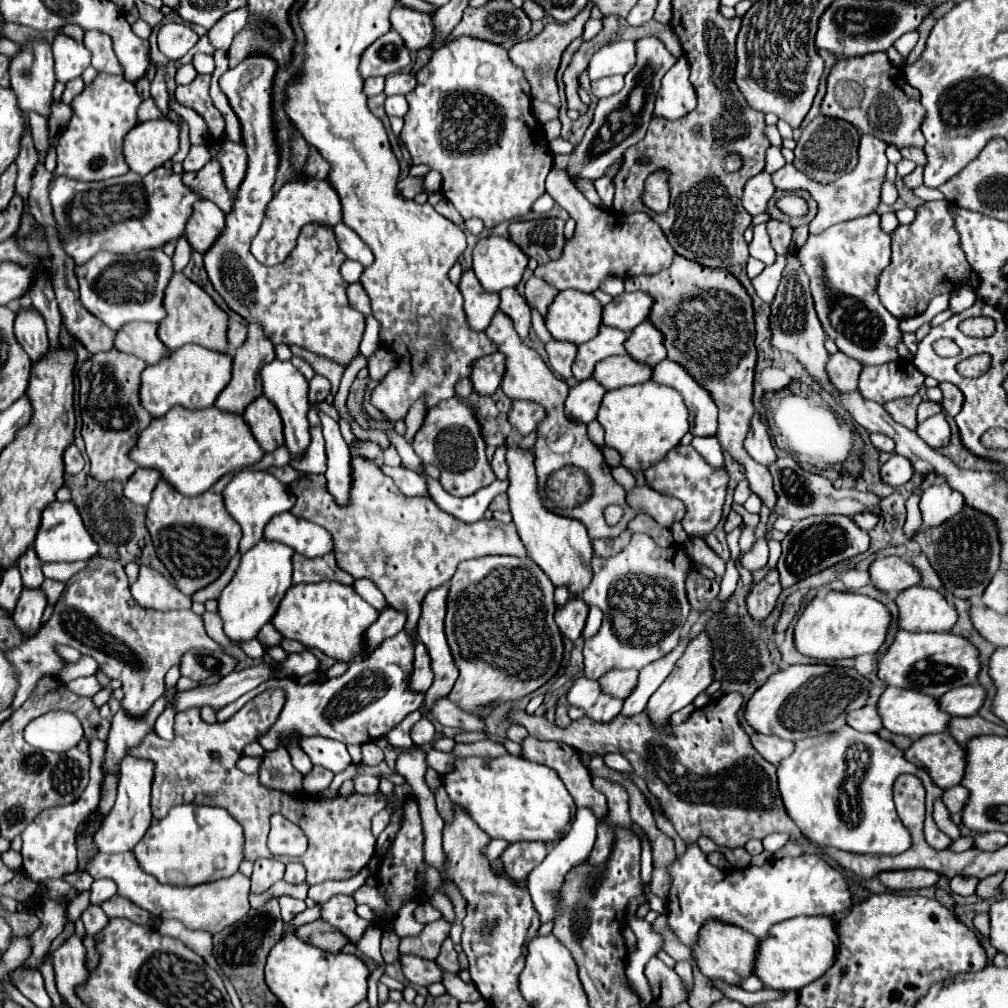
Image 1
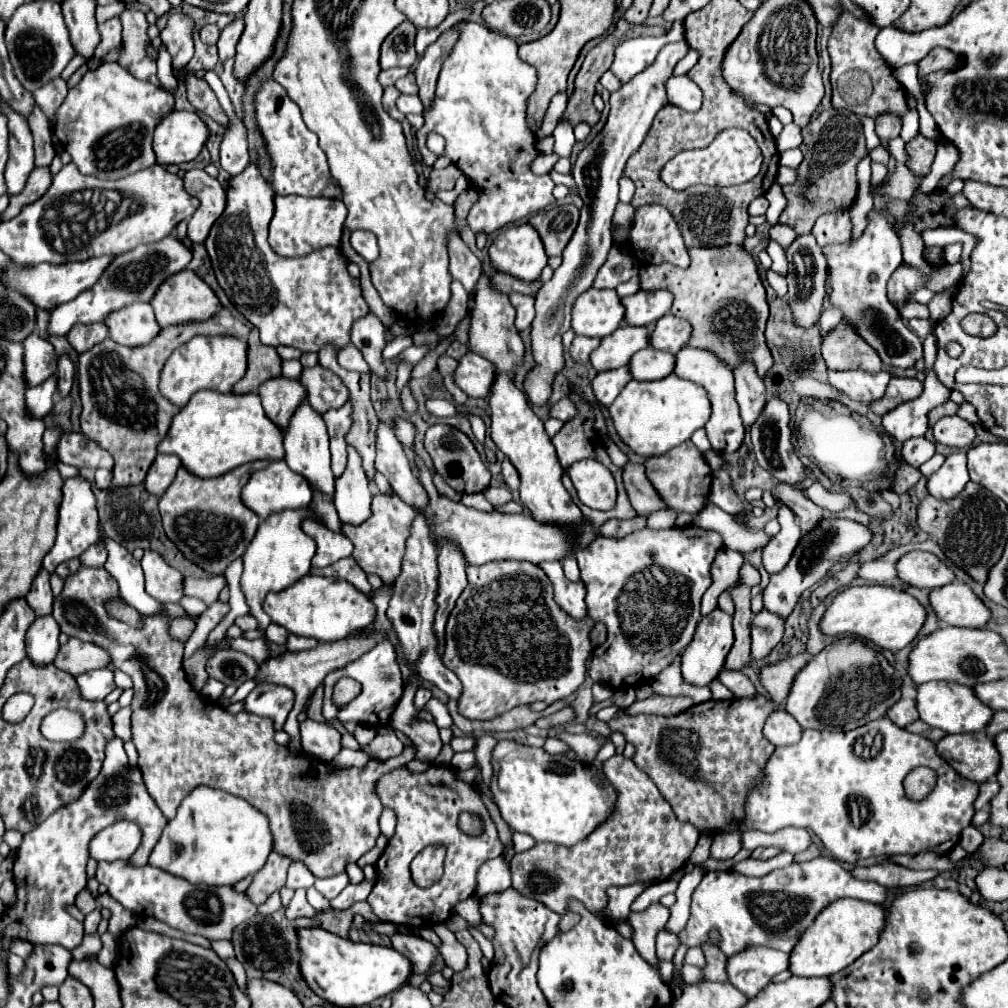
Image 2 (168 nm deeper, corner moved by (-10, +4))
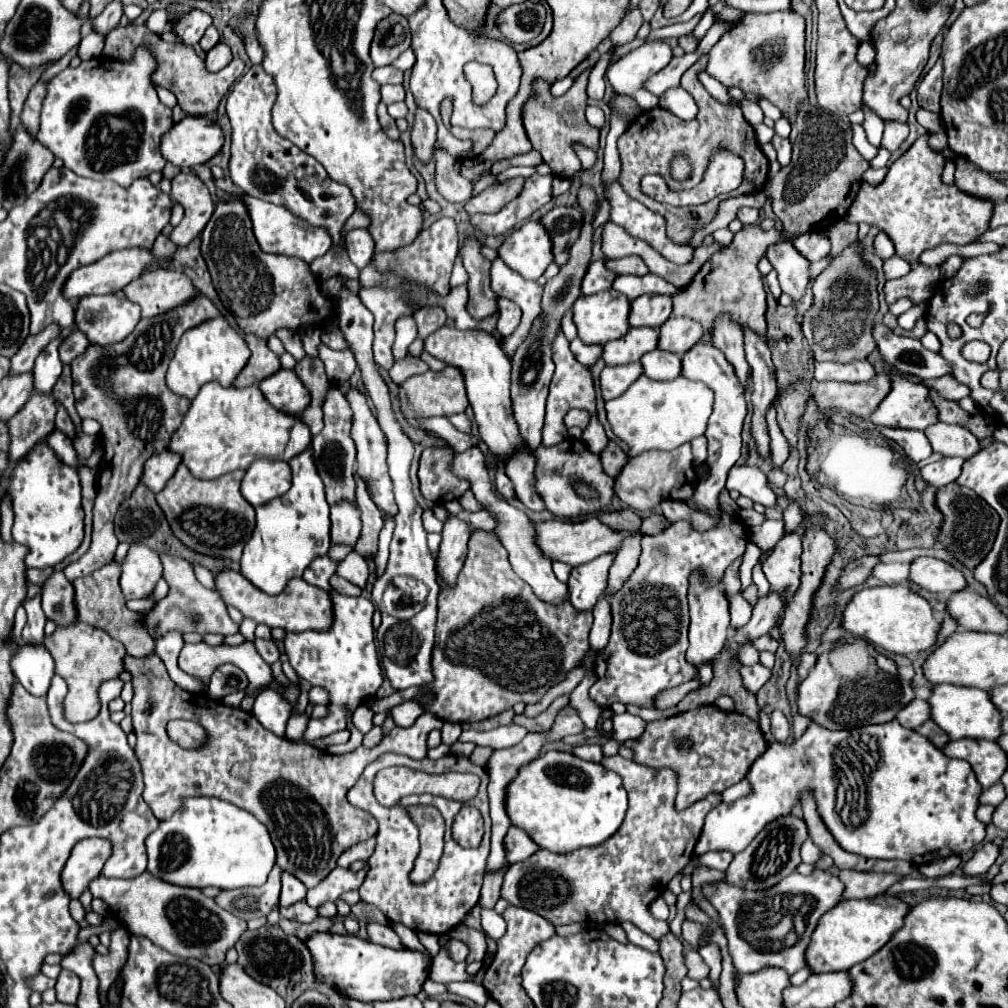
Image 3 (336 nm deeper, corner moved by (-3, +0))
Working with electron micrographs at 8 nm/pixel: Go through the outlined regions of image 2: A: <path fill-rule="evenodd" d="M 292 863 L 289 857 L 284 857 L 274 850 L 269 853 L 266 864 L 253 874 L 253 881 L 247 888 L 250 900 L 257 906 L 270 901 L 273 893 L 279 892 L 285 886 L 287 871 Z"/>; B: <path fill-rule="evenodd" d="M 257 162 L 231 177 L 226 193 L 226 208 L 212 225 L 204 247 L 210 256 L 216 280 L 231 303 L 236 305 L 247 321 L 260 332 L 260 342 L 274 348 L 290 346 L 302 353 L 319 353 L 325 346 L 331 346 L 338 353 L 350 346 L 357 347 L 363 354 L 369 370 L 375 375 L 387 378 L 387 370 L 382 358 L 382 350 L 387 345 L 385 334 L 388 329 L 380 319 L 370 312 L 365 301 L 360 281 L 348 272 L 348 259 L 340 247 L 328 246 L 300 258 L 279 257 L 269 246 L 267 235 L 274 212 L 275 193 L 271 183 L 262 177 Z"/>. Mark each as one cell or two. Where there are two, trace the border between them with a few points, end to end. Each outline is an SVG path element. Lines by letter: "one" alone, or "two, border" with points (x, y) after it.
A: one
B: two, border (370, 313), (358, 318), (352, 324), (350, 334), (352, 343)

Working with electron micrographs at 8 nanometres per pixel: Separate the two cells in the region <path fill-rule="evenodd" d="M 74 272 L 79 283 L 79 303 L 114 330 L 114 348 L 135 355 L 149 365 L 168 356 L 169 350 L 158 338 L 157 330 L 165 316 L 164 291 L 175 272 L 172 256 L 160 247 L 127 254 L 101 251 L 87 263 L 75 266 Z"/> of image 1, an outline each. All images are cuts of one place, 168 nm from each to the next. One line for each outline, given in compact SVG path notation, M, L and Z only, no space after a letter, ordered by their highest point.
M160 247L127 254L101 251L87 263L75 266L74 272L79 283L79 303L114 332L132 321L159 324L165 316L162 300L175 270L172 256Z
M132 321L122 324L115 331L114 348L154 365L169 354L158 338L157 330L158 324L150 322Z

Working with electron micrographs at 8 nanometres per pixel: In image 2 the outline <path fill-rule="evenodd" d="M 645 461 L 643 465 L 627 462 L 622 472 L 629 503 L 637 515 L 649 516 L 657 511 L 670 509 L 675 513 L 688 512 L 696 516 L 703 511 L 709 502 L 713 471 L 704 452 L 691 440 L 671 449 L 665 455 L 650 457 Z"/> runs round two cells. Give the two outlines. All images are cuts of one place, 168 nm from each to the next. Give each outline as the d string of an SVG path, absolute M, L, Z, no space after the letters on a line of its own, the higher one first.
M691 440L671 449L665 455L650 457L645 461L643 467L645 467L646 477L670 511L688 512L693 516L703 511L709 502L713 471L704 457L704 452L700 451Z
M627 462L622 474L629 503L632 504L637 515L649 516L657 511L668 509L664 500L661 499L660 495L657 495L656 488L646 477L643 465Z

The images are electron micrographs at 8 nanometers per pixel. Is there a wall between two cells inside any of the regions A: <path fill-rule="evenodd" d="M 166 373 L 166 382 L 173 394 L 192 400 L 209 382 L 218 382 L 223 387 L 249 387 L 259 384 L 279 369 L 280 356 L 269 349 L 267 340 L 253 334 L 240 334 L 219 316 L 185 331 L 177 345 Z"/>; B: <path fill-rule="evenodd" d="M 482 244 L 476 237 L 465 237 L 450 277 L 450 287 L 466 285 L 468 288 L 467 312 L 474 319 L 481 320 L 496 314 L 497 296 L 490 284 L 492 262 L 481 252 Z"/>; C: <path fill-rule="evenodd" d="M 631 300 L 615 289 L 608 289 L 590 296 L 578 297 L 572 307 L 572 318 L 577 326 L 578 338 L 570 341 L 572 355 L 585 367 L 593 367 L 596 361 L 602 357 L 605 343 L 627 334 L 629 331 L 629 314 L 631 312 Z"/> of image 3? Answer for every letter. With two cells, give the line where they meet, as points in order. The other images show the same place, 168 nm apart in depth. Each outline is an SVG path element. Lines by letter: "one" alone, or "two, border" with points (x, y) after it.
A: two, border (243, 335), (250, 354), (248, 361), (233, 379), (232, 385)
B: two, border (458, 253), (468, 275), (466, 285)
C: two, border (577, 338), (582, 342), (601, 345)

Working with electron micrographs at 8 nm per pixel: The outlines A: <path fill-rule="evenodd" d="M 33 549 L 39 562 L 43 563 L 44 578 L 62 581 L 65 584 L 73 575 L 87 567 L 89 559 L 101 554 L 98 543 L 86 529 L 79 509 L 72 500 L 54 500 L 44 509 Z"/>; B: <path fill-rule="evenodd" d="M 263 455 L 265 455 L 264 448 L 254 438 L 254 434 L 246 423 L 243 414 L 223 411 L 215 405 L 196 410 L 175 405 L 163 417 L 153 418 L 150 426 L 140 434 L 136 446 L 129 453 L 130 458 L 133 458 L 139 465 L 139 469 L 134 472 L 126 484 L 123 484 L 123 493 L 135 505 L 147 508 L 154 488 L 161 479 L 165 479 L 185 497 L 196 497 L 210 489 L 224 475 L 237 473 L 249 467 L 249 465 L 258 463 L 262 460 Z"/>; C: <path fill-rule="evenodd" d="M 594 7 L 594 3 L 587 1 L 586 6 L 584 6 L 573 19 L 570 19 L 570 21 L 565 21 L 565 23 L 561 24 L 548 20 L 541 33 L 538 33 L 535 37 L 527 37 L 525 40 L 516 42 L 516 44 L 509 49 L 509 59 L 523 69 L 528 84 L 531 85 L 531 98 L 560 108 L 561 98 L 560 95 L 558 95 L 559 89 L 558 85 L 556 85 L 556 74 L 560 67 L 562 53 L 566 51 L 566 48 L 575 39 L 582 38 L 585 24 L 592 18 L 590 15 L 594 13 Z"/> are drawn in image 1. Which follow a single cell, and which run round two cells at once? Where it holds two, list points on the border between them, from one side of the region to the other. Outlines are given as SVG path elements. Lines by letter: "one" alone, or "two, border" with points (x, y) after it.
A: two, border (87, 561), (73, 560), (43, 564)
B: two, border (139, 468), (155, 468), (160, 472), (161, 478)
C: one

